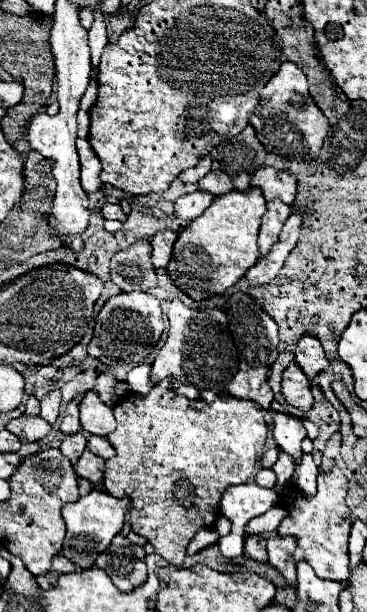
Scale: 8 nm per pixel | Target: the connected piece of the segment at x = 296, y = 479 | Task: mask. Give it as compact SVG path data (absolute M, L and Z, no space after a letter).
M304 454L302 464L295 468L292 476L294 486L300 488L307 496L313 496L316 493L316 476L318 476L318 466L314 464L310 454Z

